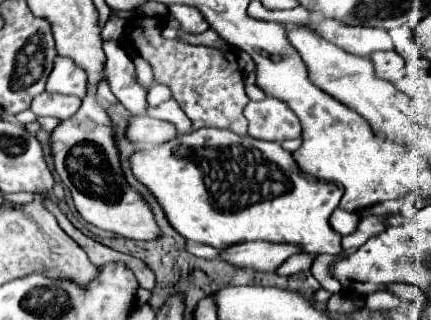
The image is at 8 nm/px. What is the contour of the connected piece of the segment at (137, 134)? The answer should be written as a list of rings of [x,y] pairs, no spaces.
[[[132,116],[128,120],[126,138],[132,144],[156,146],[156,144],[162,144],[168,138],[174,138],[174,136],[176,136],[176,128],[170,122],[156,120],[156,118],[150,118],[150,116]]]

